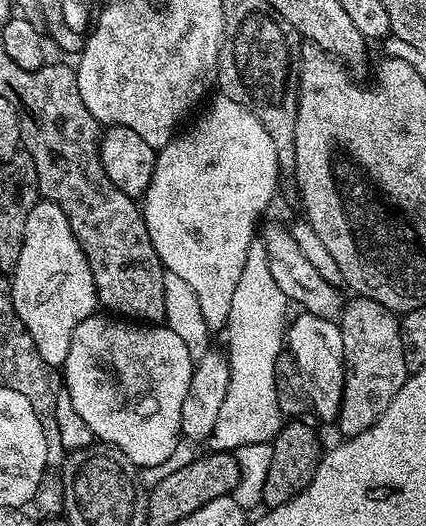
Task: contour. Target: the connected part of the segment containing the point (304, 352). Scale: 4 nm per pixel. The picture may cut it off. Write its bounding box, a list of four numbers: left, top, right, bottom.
[286,311,344,421]

